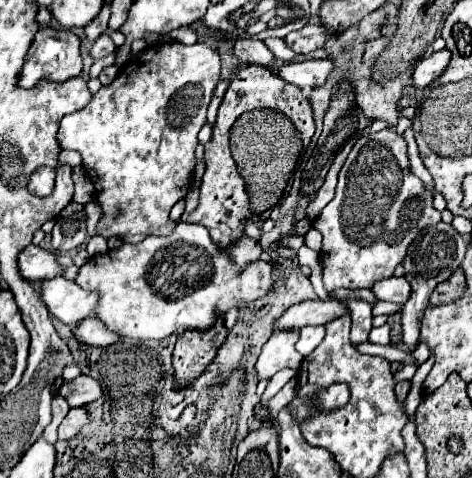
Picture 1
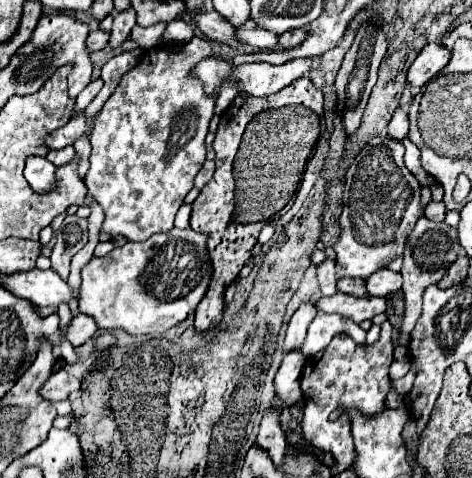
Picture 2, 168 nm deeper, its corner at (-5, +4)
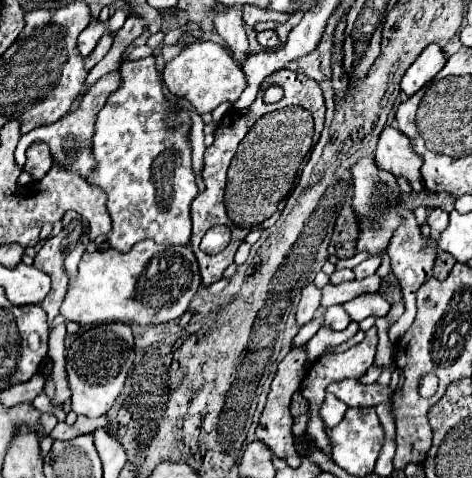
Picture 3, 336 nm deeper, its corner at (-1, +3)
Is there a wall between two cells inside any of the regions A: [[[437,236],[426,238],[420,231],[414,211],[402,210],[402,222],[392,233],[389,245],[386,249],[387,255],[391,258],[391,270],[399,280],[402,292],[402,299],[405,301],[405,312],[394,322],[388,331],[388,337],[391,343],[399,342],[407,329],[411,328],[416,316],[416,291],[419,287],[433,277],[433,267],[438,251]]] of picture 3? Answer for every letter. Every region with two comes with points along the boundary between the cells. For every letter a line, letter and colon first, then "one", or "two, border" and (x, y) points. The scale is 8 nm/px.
A: one

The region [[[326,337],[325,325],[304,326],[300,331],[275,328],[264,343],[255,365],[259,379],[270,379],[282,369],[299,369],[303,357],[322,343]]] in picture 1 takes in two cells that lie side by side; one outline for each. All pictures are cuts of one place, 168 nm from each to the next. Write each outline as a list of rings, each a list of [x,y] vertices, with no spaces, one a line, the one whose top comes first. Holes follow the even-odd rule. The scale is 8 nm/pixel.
[[[325,325],[304,326],[299,331],[299,340],[295,345],[296,350],[303,357],[309,356],[309,354],[322,343],[325,337]]]
[[[275,328],[264,343],[255,365],[259,379],[270,379],[282,369],[299,369],[303,356],[296,350],[299,331],[291,328]]]

